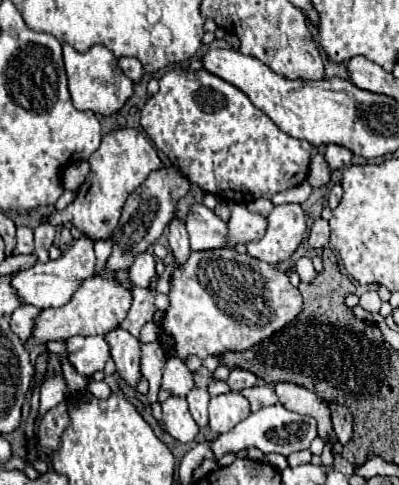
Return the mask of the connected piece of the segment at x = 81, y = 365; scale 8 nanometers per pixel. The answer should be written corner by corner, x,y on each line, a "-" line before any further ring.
73,336
67,340
67,362
83,376
91,376
97,370
103,370
107,358
109,346
103,336

